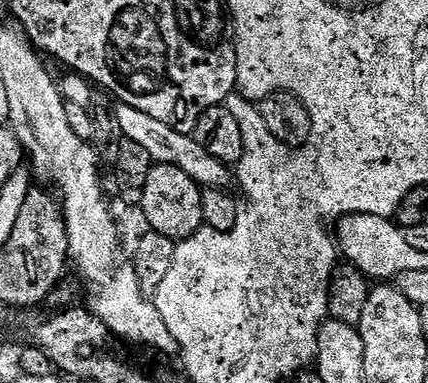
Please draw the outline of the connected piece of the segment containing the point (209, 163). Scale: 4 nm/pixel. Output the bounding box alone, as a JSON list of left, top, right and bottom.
[115,104,232,188]

